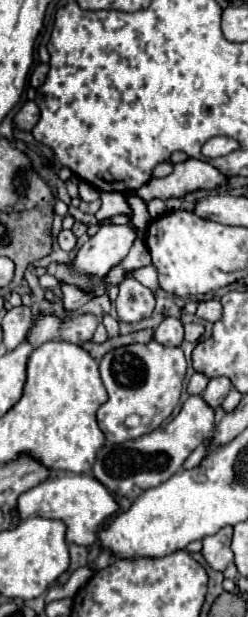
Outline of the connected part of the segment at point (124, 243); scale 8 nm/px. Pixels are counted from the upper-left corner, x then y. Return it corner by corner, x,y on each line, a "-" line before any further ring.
107,223
107,225
101,225
99,231
79,249
75,261
73,261
73,267
69,269
69,263
67,265
59,265
59,263
51,263
47,267
47,273
51,273
53,277
57,277
57,281
63,281
63,283
69,283
69,285
77,285
85,291
93,291
95,295
103,295
107,291
107,287
103,287
103,275
107,275
107,271
119,263
119,259
123,259
133,241
137,237
143,237
147,231
145,229
135,229
133,225
125,223
125,225
115,225
115,223

